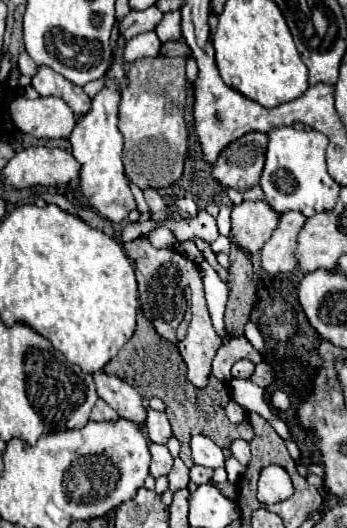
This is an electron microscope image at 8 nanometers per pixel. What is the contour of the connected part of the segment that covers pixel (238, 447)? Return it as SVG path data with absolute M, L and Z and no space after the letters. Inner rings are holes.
M234 440L230 446L230 452L242 466L246 466L250 462L250 446L246 440Z

